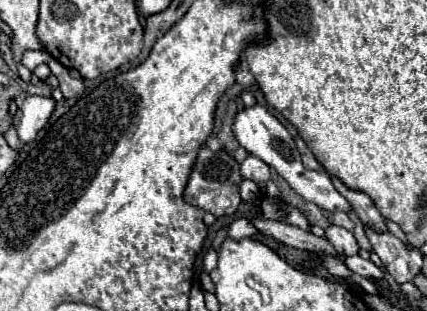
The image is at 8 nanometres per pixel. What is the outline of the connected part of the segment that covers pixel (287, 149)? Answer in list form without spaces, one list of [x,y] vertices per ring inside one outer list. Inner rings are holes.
[[[254,104],[250,108],[238,110],[234,116],[234,122],[232,122],[232,132],[242,148],[246,148],[252,156],[264,160],[270,168],[274,168],[290,184],[290,188],[296,190],[304,200],[310,200],[328,212],[334,212],[334,210],[348,212],[350,210],[350,204],[346,202],[346,198],[342,194],[338,194],[338,190],[332,186],[330,176],[320,176],[320,172],[306,170],[302,166],[302,158],[300,158],[300,152],[294,144],[292,134],[266,106]]]

